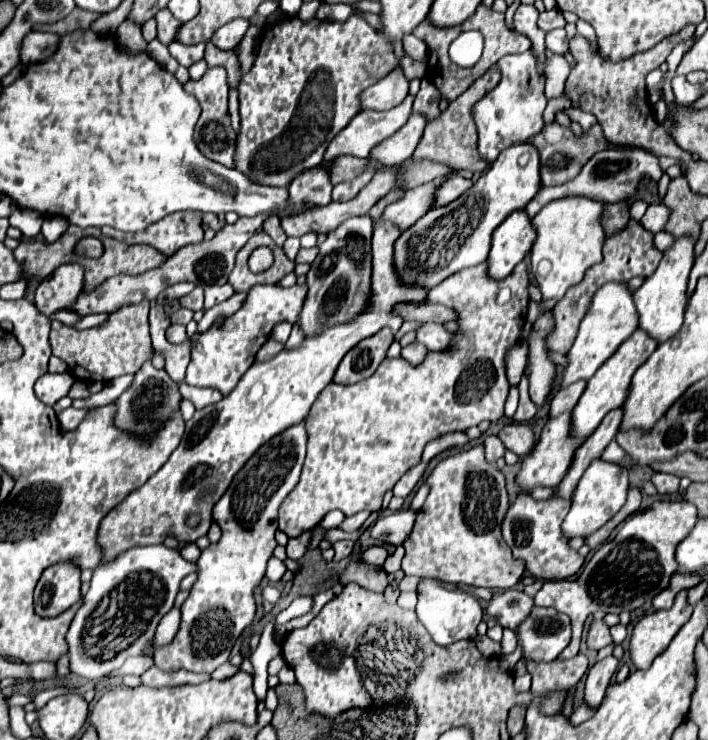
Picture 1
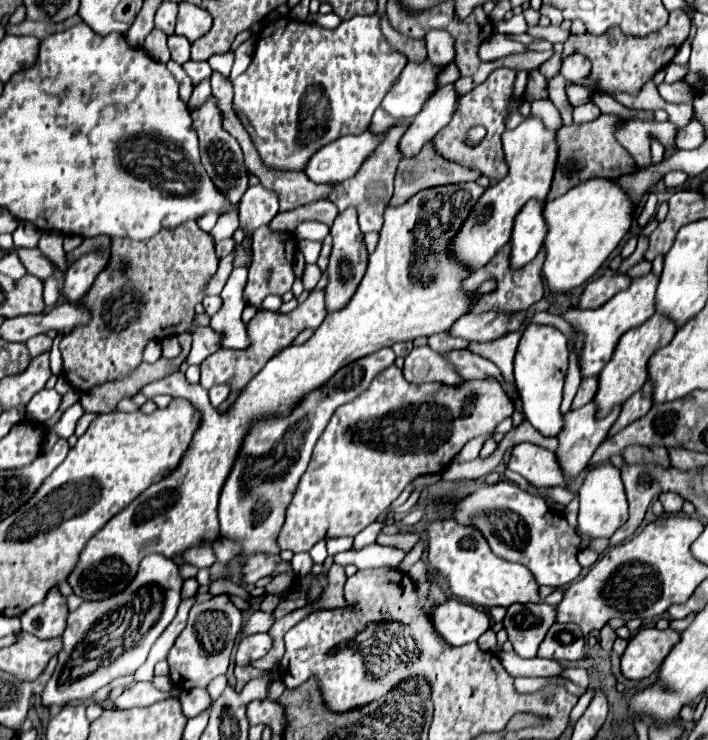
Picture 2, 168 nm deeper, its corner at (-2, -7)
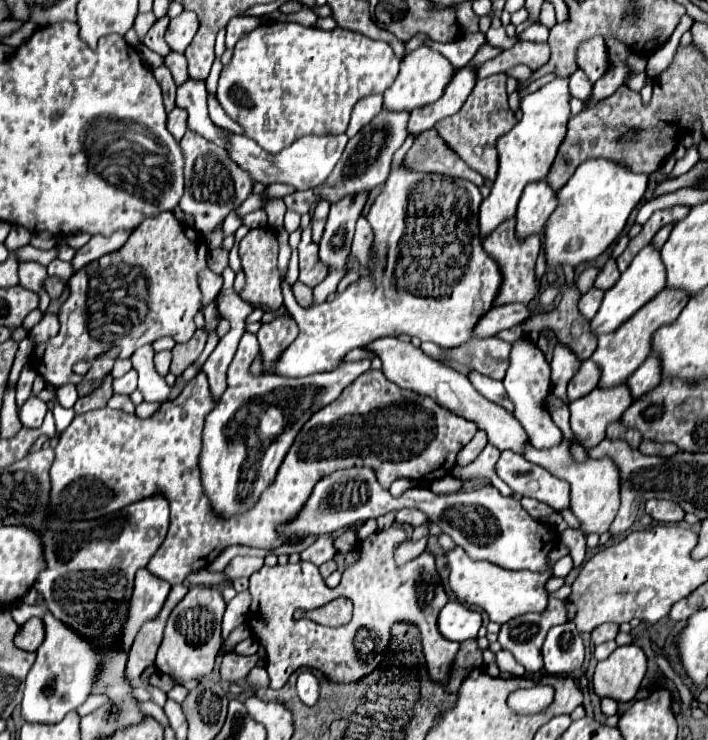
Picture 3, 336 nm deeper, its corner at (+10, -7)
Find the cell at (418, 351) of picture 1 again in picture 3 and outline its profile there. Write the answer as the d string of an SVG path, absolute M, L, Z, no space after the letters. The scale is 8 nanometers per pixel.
M396 337L376 339L376 343L364 345L364 349L380 357L380 361L382 361L382 373L386 375L388 381L396 383L402 389L410 389L410 391L416 391L420 395L432 397L438 405L442 405L442 407L450 409L452 413L456 413L456 415L460 415L460 417L476 423L478 429L486 431L488 443L492 443L500 451L512 451L512 453L524 455L524 449L526 449L526 443L528 443L528 435L522 429L522 425L506 409L502 409L500 405L490 403L488 399L484 399L472 387L472 383L468 381L468 377L464 377L458 371L442 365L440 361L436 361L432 357L428 357L422 349L414 347L412 343L404 343L404 341L396 339Z

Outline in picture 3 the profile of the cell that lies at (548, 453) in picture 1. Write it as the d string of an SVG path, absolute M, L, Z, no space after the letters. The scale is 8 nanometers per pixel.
M620 383L616 387L596 387L586 397L570 403L570 425L574 437L584 447L598 445L604 435L606 427L620 419L620 415L632 403L630 387Z

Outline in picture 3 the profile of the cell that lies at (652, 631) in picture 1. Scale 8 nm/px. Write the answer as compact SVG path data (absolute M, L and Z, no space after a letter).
M638 645L618 647L608 659L600 661L594 671L594 693L604 699L632 701L646 673L646 655Z

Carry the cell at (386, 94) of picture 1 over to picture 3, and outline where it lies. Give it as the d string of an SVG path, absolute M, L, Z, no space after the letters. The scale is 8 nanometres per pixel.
M418 47L416 51L408 53L402 59L400 67L402 71L398 73L392 87L384 91L384 107L390 111L412 111L416 107L424 107L428 103L438 101L444 93L444 87L456 75L456 69L452 67L452 63L446 57L442 57L438 51L432 51L428 47Z

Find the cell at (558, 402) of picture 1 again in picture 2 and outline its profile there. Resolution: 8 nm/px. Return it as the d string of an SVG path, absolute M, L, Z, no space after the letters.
M596 377L582 379L582 383L578 387L578 393L576 393L574 401L572 401L572 409L580 409L586 403L590 403L594 399L594 395L596 395L596 389L598 389L598 379Z

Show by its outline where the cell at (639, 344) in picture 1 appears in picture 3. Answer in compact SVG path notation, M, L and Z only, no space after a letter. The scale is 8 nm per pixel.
M662 289L654 299L650 299L642 309L638 309L636 315L632 315L628 321L624 321L616 331L600 335L598 349L592 355L592 361L602 369L602 377L600 377L598 385L612 387L612 385L624 383L650 355L652 335L656 333L656 329L672 323L680 315L680 311L686 307L686 303L688 303L688 295L684 295L684 291Z

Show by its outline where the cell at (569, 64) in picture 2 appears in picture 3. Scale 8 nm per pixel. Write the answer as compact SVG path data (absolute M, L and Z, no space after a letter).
M578 69L570 75L570 93L572 93L572 97L576 97L580 101L592 99L592 83L588 81L588 77L584 75L582 69Z

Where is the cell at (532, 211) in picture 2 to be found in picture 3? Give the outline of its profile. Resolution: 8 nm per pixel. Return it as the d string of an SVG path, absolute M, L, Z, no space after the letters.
M542 179L536 183L528 183L518 203L516 213L516 235L520 239L540 233L546 225L546 219L556 209L556 191Z

